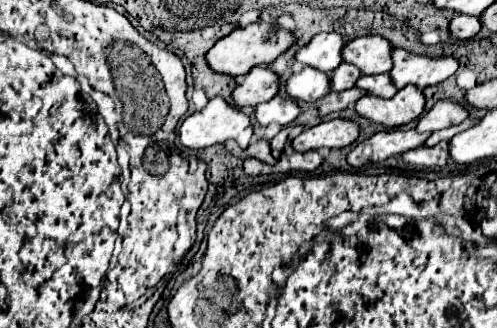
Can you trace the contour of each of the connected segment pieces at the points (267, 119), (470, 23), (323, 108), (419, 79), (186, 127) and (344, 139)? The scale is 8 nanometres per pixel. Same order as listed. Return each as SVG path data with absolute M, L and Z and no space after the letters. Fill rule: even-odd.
M274 96L268 102L262 102L254 108L254 116L258 120L258 124L268 126L272 122L280 124L280 126L288 126L296 116L300 114L300 108L294 100L290 98L282 98L282 96Z
M458 14L452 18L448 32L452 38L460 38L460 40L468 40L472 36L476 36L480 32L480 20L474 16L466 16L466 14Z
M350 88L350 90L344 90L344 92L330 92L326 94L320 102L318 102L318 114L320 116L326 116L330 112L338 112L338 110L344 110L348 108L350 104L358 102L360 96L364 96L366 92L360 90L360 88Z
M394 48L392 50L392 70L388 72L396 88L404 88L406 84L414 84L418 88L434 86L444 82L448 76L452 76L458 68L458 60L448 58L426 58L416 56L406 50Z
M212 98L202 112L188 116L180 126L180 142L190 150L202 150L226 140L236 140L240 148L246 148L250 138L250 118L222 98Z
M336 118L312 128L304 128L304 132L292 142L292 148L296 152L318 148L344 148L352 144L356 138L358 138L358 124ZM298 146L310 146L310 148L298 148Z

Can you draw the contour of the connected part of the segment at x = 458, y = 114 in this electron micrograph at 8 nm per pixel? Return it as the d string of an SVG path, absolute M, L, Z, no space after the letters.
M440 100L432 106L430 112L426 112L418 118L416 130L420 130L420 132L444 130L454 124L460 124L462 120L466 120L466 116L468 116L468 110L464 106L454 104L452 100Z

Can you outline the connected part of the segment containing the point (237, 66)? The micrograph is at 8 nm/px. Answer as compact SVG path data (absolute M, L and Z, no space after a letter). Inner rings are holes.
M248 24L246 28L238 28L230 32L228 36L220 38L206 54L208 66L216 70L218 74L228 74L228 76L244 76L250 72L250 68L258 64L270 64L274 62L288 46L294 42L294 36L290 30L284 30L276 24Z

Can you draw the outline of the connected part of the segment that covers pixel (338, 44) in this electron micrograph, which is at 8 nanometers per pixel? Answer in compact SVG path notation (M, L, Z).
M322 32L316 34L306 46L302 46L294 60L302 66L312 66L318 68L326 74L332 74L332 70L342 62L340 50L342 50L342 36L336 32Z

